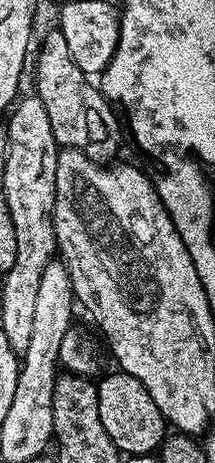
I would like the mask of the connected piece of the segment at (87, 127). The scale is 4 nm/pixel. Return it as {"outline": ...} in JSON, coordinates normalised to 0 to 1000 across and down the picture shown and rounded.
{"outline":[[[237,58],[181,97],[181,117],[163,123],[158,199],[191,222],[209,222],[247,296],[274,320],[358,322],[460,354],[540,341],[530,335],[563,309],[563,266],[516,235],[521,220],[479,207],[447,177],[400,166],[358,136],[340,136],[302,76],[284,76],[265,58]]]}

